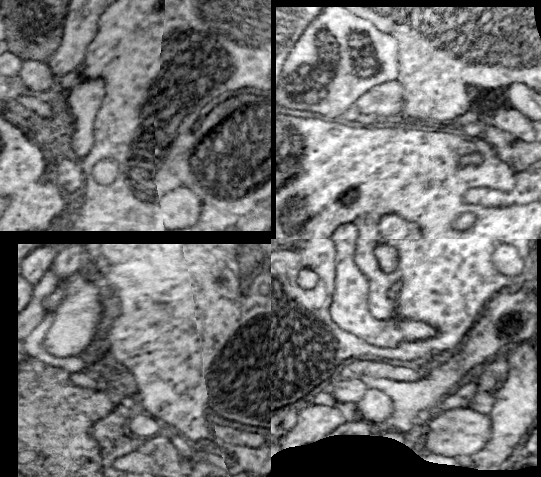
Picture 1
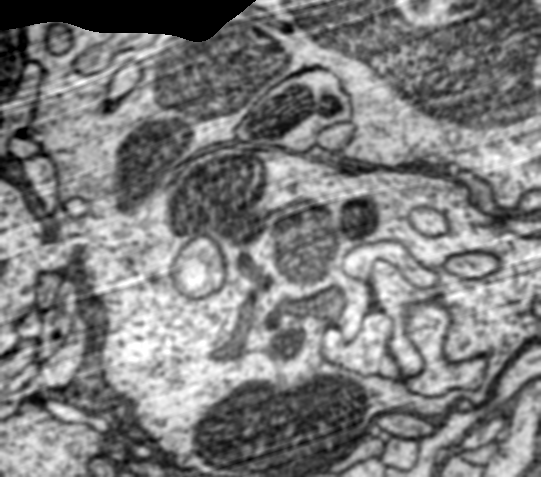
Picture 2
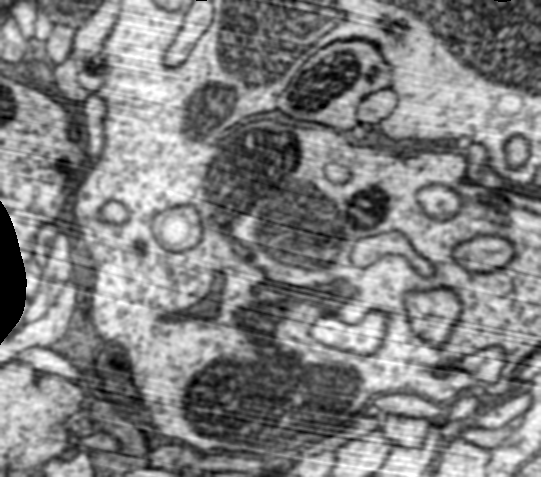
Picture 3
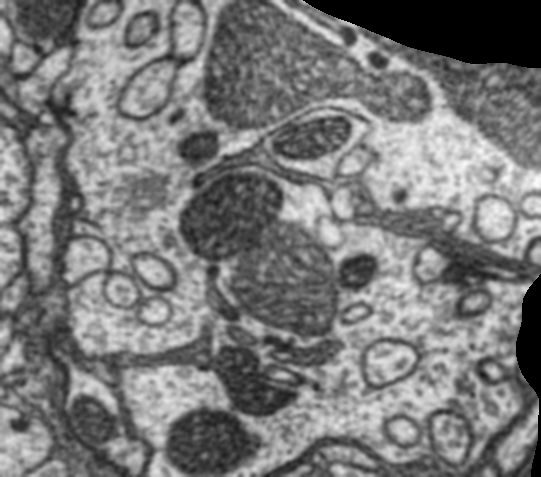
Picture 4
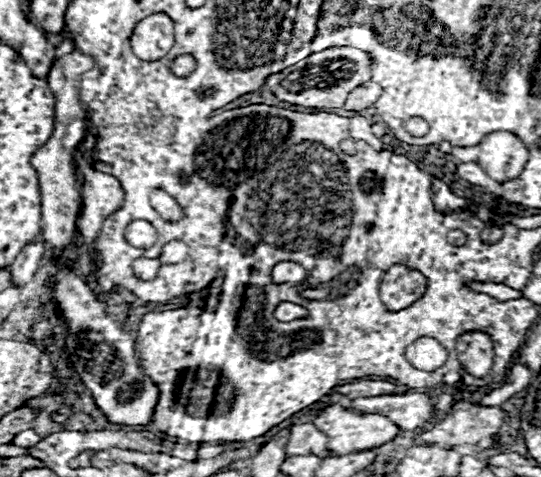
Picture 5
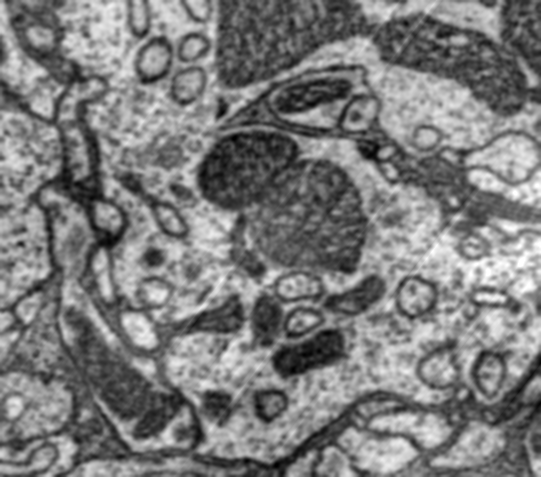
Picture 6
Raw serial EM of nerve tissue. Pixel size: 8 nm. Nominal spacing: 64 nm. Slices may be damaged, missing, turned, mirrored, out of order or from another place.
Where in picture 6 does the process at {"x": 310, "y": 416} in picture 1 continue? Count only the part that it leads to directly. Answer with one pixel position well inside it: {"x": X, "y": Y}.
{"x": 382, "y": 455}

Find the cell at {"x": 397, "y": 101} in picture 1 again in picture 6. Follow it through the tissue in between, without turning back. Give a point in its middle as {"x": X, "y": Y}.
{"x": 361, "y": 115}

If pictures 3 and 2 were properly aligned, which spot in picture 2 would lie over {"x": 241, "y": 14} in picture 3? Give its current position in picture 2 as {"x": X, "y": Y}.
{"x": 182, "y": 62}

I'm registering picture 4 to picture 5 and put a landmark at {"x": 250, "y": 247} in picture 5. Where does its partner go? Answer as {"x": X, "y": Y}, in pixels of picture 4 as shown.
{"x": 234, "y": 316}

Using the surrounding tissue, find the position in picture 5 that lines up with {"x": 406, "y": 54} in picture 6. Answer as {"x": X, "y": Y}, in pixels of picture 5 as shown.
{"x": 404, "y": 43}

